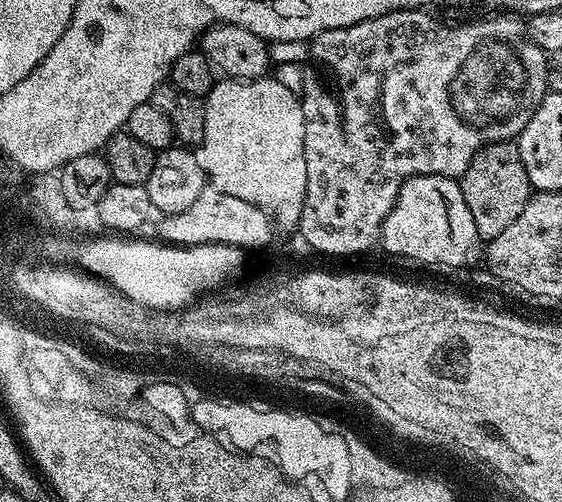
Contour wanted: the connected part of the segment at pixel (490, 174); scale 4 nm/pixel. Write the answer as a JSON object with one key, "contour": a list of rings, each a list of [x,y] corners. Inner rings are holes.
{"contour":[[[513,140],[497,141],[483,147],[462,172],[460,184],[464,203],[468,203],[468,211],[472,211],[476,231],[482,239],[500,235],[500,231],[524,211],[532,196],[528,171],[524,171],[520,151]]]}

